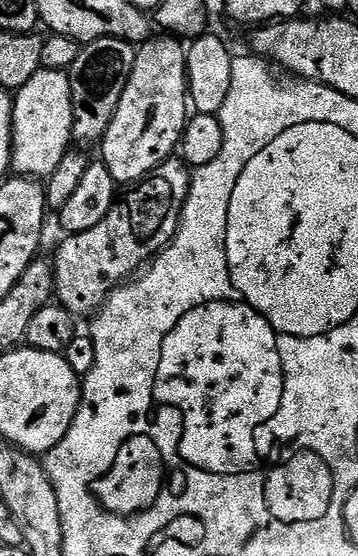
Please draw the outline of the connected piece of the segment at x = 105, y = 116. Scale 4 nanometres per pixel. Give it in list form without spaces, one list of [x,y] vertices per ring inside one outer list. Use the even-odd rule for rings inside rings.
[[[113,37],[95,39],[92,43],[80,46],[77,61],[73,61],[69,68],[73,97],[71,138],[76,144],[98,144],[105,137],[113,121],[113,113],[117,113],[117,105],[121,105],[121,93],[125,93],[125,85],[129,85],[129,73],[133,73],[136,50],[136,44]]]

